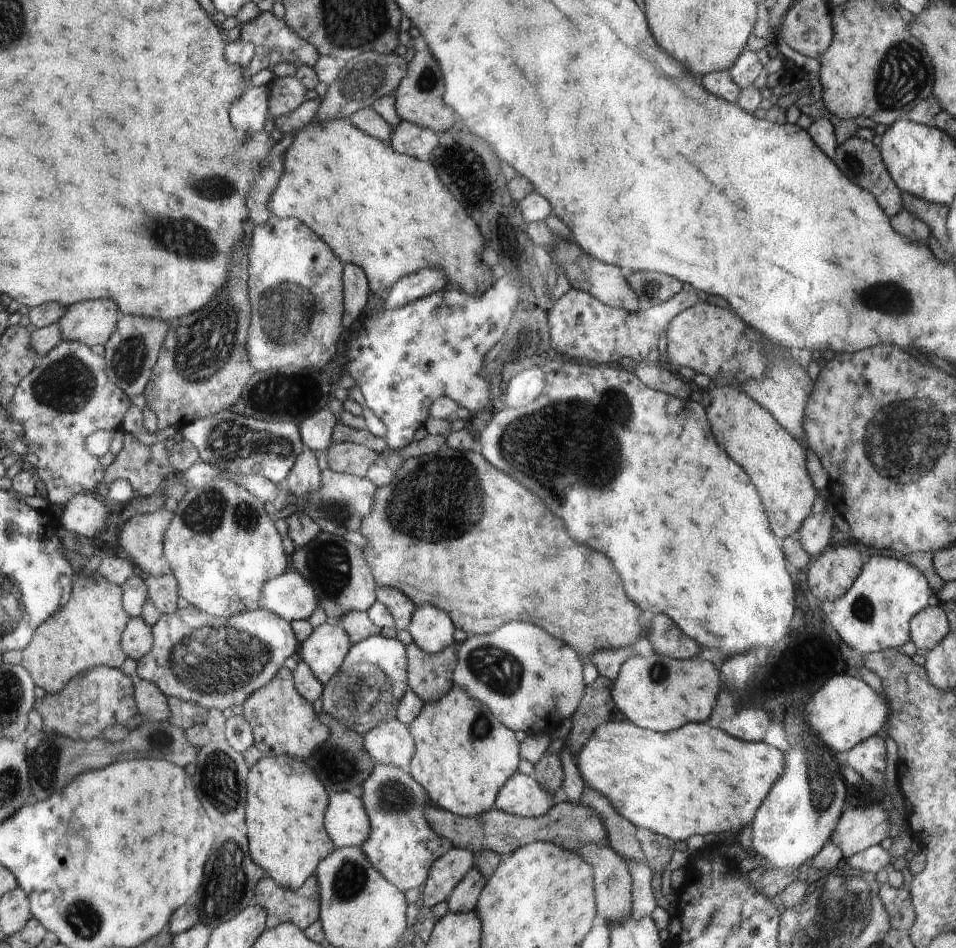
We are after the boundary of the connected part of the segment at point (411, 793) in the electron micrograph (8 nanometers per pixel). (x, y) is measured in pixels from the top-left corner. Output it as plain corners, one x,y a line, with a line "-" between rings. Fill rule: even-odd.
380,763
366,782
361,784
361,788
365,807
370,808
369,820
374,820
374,836
370,836
370,840
366,844
362,843
360,848
374,866
389,879
390,884
397,885
402,892
420,888
428,878
432,863
453,848
453,844
447,838
440,836
429,824
425,811
429,804
426,790
406,769

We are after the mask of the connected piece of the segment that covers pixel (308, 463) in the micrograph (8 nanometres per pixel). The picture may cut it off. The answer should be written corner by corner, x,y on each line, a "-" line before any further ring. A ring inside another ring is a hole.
307,448
301,455
298,455
283,486
294,494
305,495
315,491
320,485
321,471
317,463
317,456
313,450

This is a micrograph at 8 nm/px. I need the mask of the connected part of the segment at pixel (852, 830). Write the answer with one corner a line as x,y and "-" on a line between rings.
882,804
870,808
848,808
839,818
830,841
834,841
843,852
845,862
853,854
866,850
888,836
888,814

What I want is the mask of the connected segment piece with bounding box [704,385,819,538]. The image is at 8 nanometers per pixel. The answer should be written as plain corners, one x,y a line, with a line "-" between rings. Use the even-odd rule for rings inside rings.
712,385
704,391
704,404
706,410
710,408
710,424
714,424
718,444
722,444
722,448
726,448
726,452
730,452
730,456
734,456
734,460
738,460
738,464
752,474
752,484
762,496
774,536
794,536
802,521
813,514
812,506
819,493
807,469
806,448
741,387

